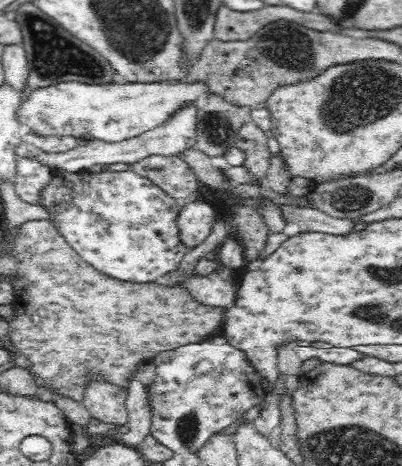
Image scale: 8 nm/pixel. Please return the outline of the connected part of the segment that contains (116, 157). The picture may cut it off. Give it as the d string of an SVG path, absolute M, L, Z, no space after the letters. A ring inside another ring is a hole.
M191 103L191 106L184 107L183 110L177 110L175 114L168 117L168 122L156 126L152 131L147 131L124 141L105 142L100 140L89 140L85 146L77 145L74 149L64 153L48 153L31 146L22 151L25 157L35 157L41 165L48 166L54 173L59 171L69 171L69 173L79 173L85 170L91 170L95 165L127 164L132 165L144 158L161 155L181 157L189 149L196 145L198 134L197 130L197 113L201 103Z

